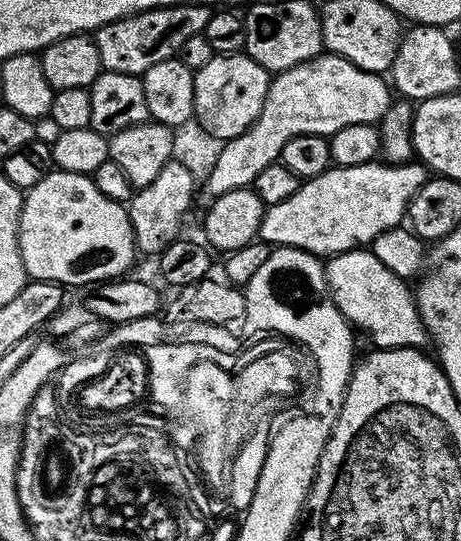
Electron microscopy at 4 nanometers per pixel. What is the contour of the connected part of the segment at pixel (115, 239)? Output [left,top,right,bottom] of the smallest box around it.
[19,169,137,288]

